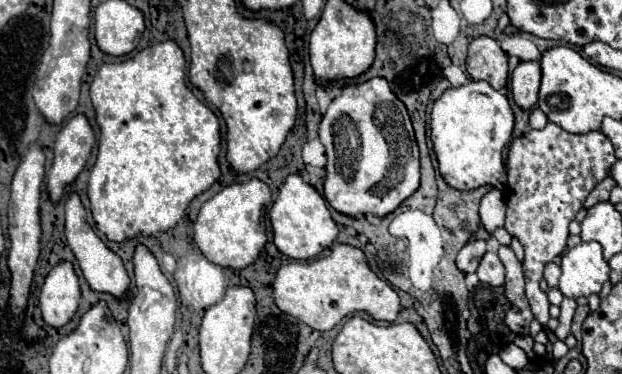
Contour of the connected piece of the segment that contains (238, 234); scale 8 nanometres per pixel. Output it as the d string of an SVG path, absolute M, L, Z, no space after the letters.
M257 178L243 184L225 186L219 194L209 198L201 206L195 222L195 236L193 236L195 244L207 256L207 260L223 268L243 270L251 266L267 242L263 218L269 204L271 204L271 190Z

